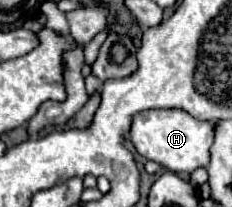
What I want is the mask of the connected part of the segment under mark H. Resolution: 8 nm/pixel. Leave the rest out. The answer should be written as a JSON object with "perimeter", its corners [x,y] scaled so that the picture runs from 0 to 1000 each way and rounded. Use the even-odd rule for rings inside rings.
{"perimeter":[[[651,527],[591,546],[565,604],[565,691],[642,778],[703,797],[746,836],[823,836],[901,797],[901,710],[927,662],[927,604],[858,585],[780,527]]]}

